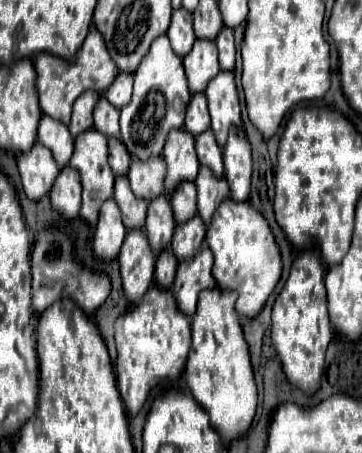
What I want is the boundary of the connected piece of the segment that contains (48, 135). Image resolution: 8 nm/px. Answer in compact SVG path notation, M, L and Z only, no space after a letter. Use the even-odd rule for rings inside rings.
M42 115L38 125L38 141L52 151L58 167L68 165L74 149L74 139L68 131L68 125L58 119L52 119L50 115Z

